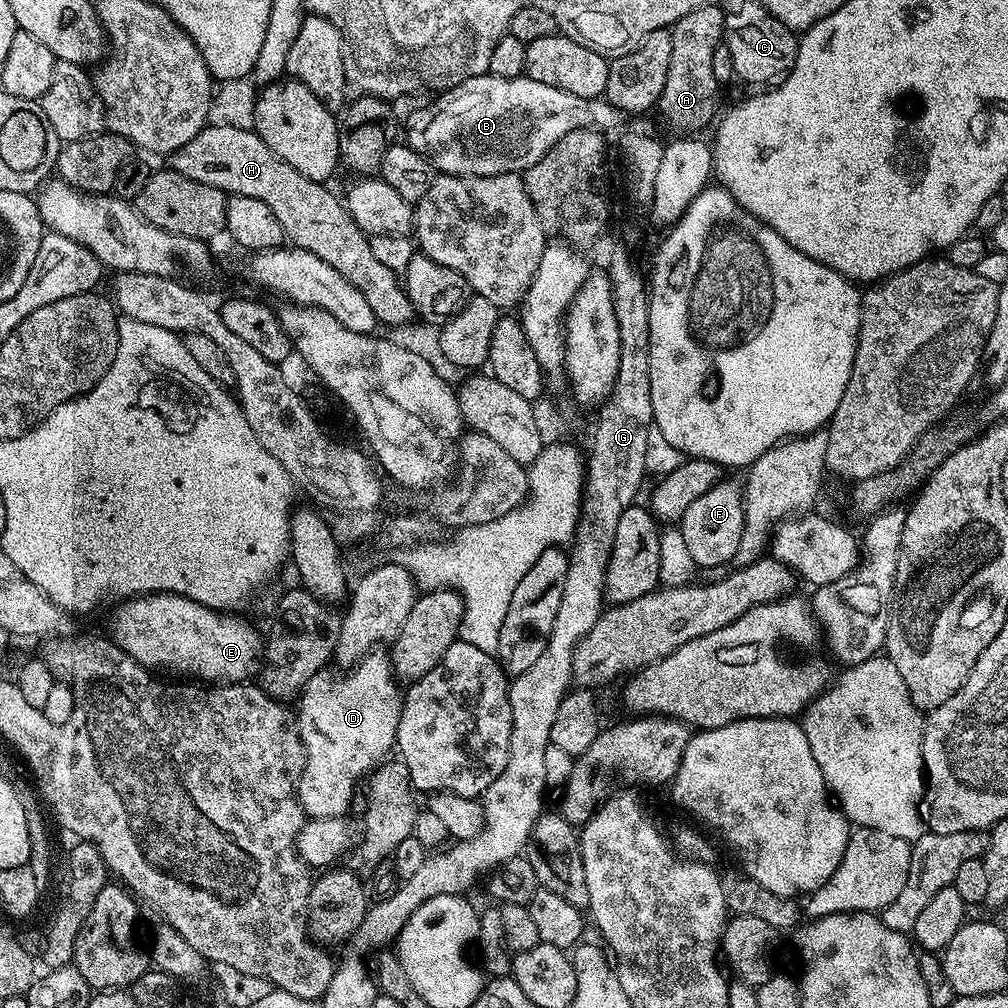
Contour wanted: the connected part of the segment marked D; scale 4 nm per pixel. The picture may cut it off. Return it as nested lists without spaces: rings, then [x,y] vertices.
[[[373,650],[357,660],[360,661],[349,672],[325,670],[314,674],[314,678],[306,682],[298,697],[298,727],[306,750],[306,766],[296,784],[296,796],[304,808],[305,817],[308,818],[348,816],[348,807],[351,806],[352,795],[356,792],[356,780],[363,781],[393,751],[396,743],[402,688],[392,670],[389,653]]]

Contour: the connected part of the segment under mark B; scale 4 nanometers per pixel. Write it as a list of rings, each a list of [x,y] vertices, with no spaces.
[[[485,74],[483,76],[475,76],[474,78],[466,78],[466,82],[441,91],[437,96],[431,105],[430,115],[432,114],[432,118],[426,128],[422,129],[421,132],[416,128],[410,129],[408,136],[406,136],[406,142],[415,152],[422,153],[430,161],[431,167],[437,173],[445,176],[493,176],[494,174],[506,174],[507,172],[522,174],[527,168],[534,166],[534,162],[541,160],[559,140],[566,138],[566,134],[570,134],[579,128],[590,128],[601,134],[608,134],[611,128],[619,126],[620,119],[622,119],[620,109],[614,107],[607,98],[594,100],[582,98],[578,94],[570,94],[566,90],[558,90],[558,86],[546,86],[546,82],[534,82],[526,75],[515,76],[514,78],[498,78],[491,74]]]

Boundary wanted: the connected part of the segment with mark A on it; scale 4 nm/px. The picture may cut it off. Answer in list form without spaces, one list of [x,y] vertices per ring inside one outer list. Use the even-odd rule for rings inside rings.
[[[714,2],[710,6],[690,10],[690,14],[686,14],[678,23],[671,25],[670,70],[666,70],[666,86],[662,86],[658,112],[664,115],[664,120],[670,127],[677,128],[677,133],[695,133],[695,128],[700,127],[702,124],[710,123],[709,125],[711,125],[717,115],[716,99],[720,96],[722,84],[721,81],[714,78],[714,50],[722,43],[724,38],[725,15],[725,9],[720,9],[719,3]]]

